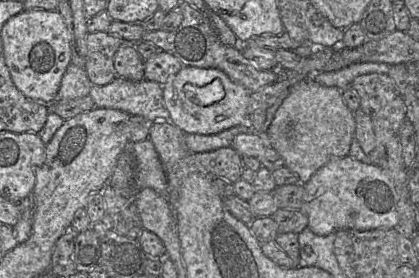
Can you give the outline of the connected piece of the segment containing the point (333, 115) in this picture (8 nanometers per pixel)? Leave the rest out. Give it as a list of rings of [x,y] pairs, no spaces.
[[[307,77],[290,89],[289,95],[276,111],[271,124],[267,129],[266,141],[269,146],[273,147],[277,152],[279,152],[279,154],[283,157],[285,161],[285,166],[288,167],[292,172],[294,172],[298,176],[299,182],[305,184],[310,180],[310,178],[317,170],[319,170],[321,167],[327,164],[331,159],[348,156],[352,140],[354,139],[355,129],[356,129],[355,112],[351,111],[347,107],[343,98],[343,90],[335,86],[330,87],[323,86],[315,82],[313,78]]]

